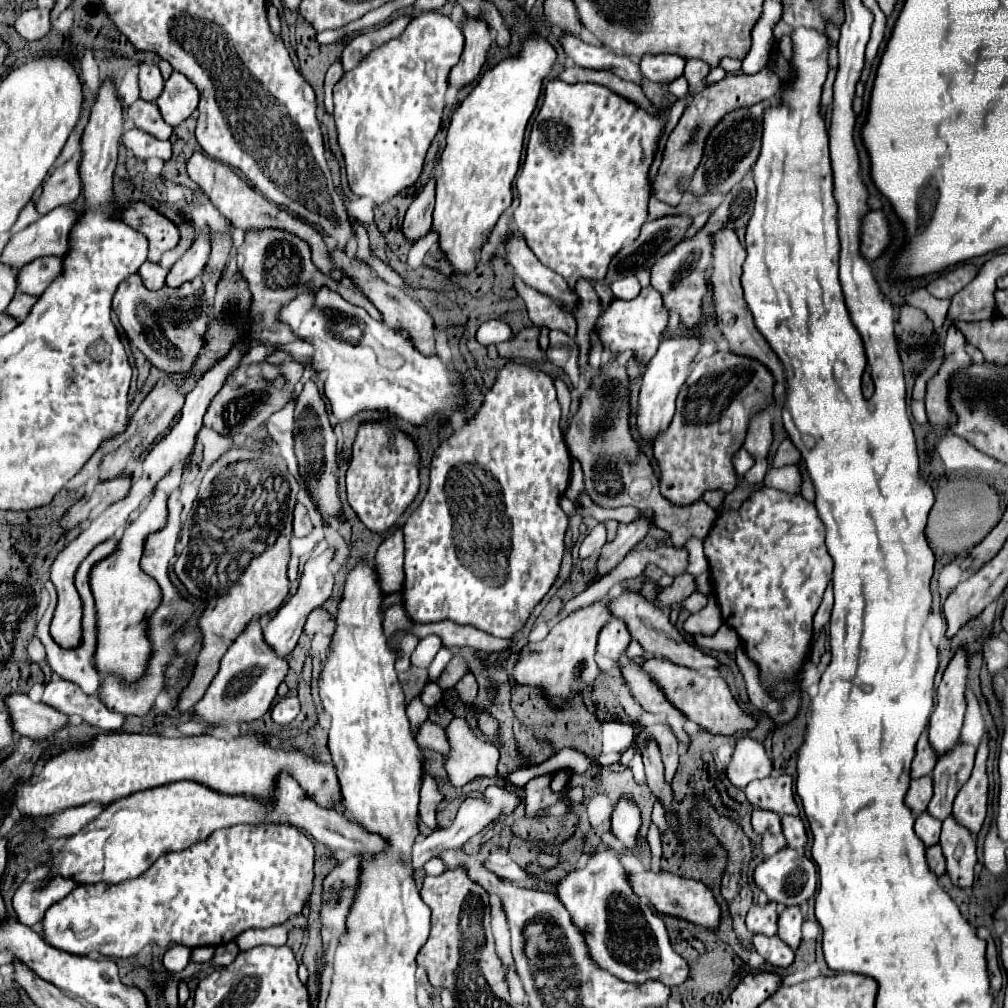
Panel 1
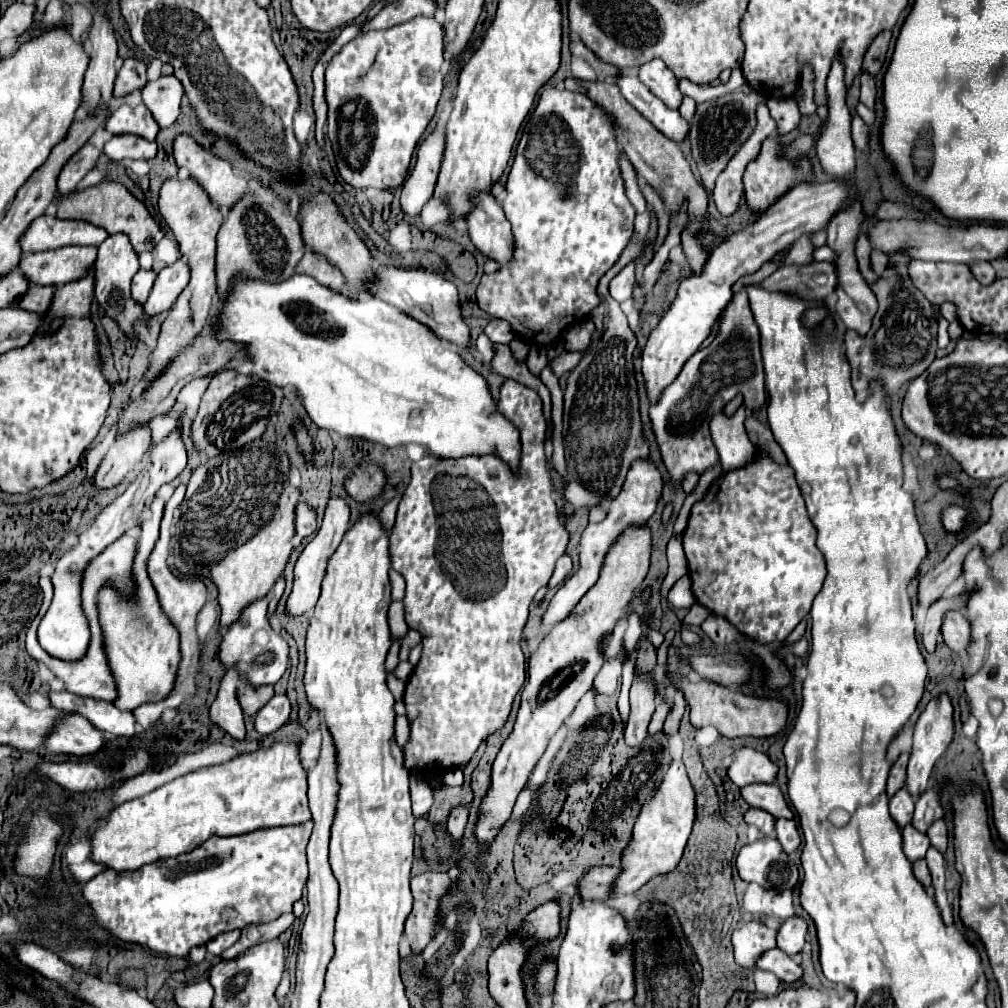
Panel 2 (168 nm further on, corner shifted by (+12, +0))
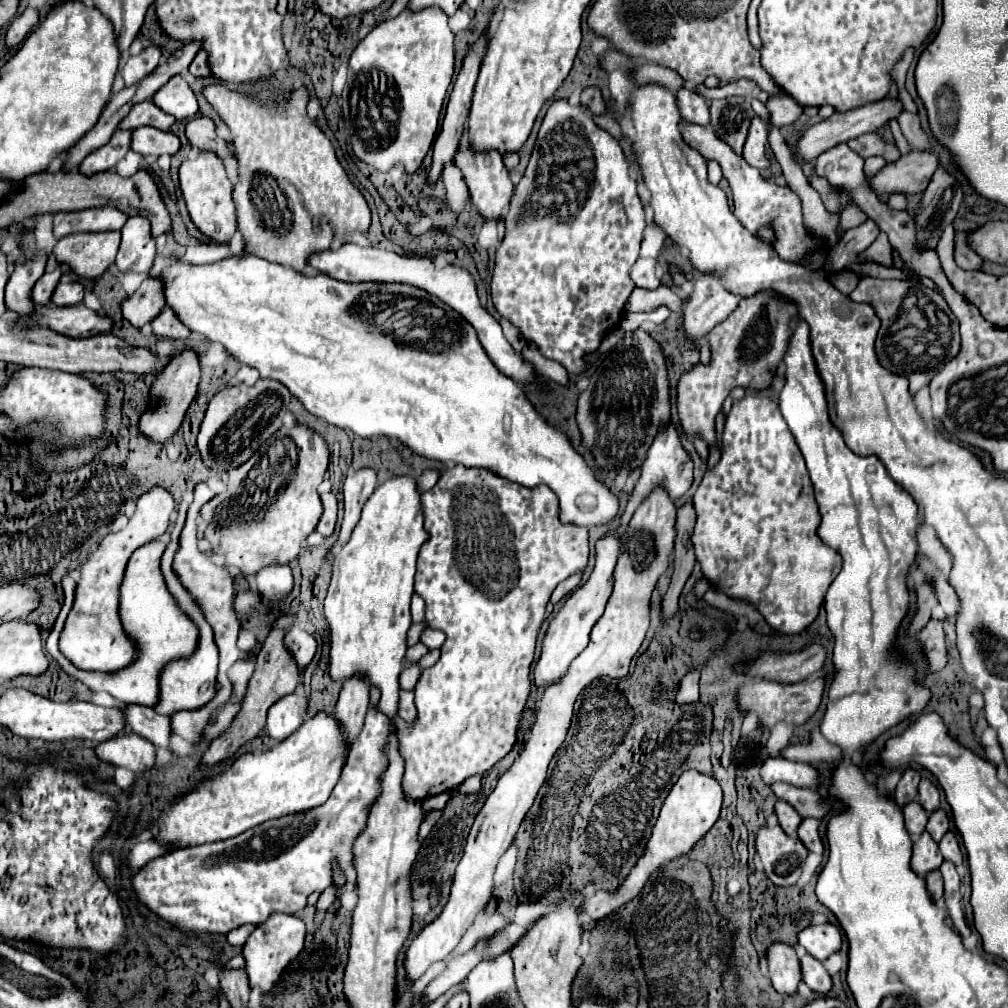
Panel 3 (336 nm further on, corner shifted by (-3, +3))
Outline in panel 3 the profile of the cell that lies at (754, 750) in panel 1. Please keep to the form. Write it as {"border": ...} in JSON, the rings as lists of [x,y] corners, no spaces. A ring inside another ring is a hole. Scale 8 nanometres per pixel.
{"border":[[[770,757],[764,761],[762,769],[762,781],[772,785],[772,783],[788,783],[794,787],[818,787],[820,785],[820,773],[816,767],[808,763],[798,763],[798,761],[788,761],[784,757]]]}

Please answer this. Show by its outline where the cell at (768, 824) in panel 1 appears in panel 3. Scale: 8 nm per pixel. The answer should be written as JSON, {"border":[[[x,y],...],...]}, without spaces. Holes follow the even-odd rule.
{"border":[[[778,801],[776,803],[776,815],[778,815],[778,821],[780,821],[780,827],[788,833],[788,835],[796,835],[796,829],[802,821],[800,813],[796,809],[792,809],[792,805],[788,805],[788,801]]]}

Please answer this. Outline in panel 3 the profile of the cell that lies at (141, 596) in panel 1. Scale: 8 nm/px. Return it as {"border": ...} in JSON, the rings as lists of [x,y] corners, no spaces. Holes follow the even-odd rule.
{"border":[[[184,513],[178,515],[178,521],[172,529],[172,541],[168,543],[168,549],[164,551],[164,557],[162,557],[162,573],[164,573],[164,579],[166,579],[166,585],[170,589],[170,593],[176,597],[178,605],[184,609],[186,615],[192,617],[192,621],[196,621],[198,629],[200,629],[200,647],[196,649],[196,653],[188,659],[188,661],[174,661],[174,663],[168,663],[162,673],[160,673],[160,705],[156,707],[156,713],[160,715],[174,715],[178,711],[194,711],[194,709],[200,709],[204,707],[208,701],[212,701],[218,693],[218,681],[216,681],[216,675],[218,675],[218,647],[214,643],[214,633],[212,633],[212,627],[208,625],[200,605],[196,603],[196,599],[184,589],[184,585],[180,583],[178,575],[174,573],[172,569],[172,561],[174,561],[174,555],[178,551],[178,539],[180,539],[180,531],[182,531],[182,525],[184,525]]]}

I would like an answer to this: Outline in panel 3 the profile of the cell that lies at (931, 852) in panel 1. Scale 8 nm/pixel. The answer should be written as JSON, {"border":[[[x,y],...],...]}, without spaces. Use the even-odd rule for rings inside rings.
{"border":[[[932,871],[932,873],[926,875],[926,889],[928,889],[932,901],[934,903],[940,903],[942,891],[944,891],[942,889],[942,875],[940,875],[940,871]]]}

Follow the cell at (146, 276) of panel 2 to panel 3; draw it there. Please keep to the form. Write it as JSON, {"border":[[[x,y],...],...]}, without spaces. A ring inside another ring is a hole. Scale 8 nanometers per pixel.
{"border":[[[148,277],[130,297],[122,301],[122,315],[134,325],[142,327],[150,323],[164,309],[164,301],[160,301],[160,285]]]}

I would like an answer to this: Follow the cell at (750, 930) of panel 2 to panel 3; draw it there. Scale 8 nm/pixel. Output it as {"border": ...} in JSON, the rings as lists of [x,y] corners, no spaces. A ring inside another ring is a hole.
{"border":[[[772,943],[768,953],[768,969],[774,989],[780,995],[796,995],[798,985],[802,983],[802,969],[796,951],[784,943]]]}

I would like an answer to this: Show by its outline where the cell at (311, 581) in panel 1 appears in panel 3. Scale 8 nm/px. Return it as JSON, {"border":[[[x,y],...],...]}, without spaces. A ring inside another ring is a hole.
{"border":[[[362,467],[362,469],[350,469],[346,481],[344,481],[344,521],[340,529],[340,537],[336,543],[346,543],[354,525],[360,519],[360,511],[372,491],[376,489],[378,479],[376,471],[372,467]]]}

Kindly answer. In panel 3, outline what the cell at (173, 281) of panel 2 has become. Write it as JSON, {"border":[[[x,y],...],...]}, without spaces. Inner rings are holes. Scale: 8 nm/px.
{"border":[[[162,309],[162,313],[152,321],[152,331],[156,337],[172,337],[172,339],[186,339],[190,333],[172,317],[170,309]]]}

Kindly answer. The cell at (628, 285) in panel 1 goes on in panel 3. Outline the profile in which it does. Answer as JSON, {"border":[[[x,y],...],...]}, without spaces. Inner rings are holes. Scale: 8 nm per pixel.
{"border":[[[640,257],[640,259],[634,263],[630,277],[632,277],[632,281],[634,281],[638,287],[656,289],[656,287],[660,287],[660,279],[656,277],[654,269],[656,269],[656,259]]]}

